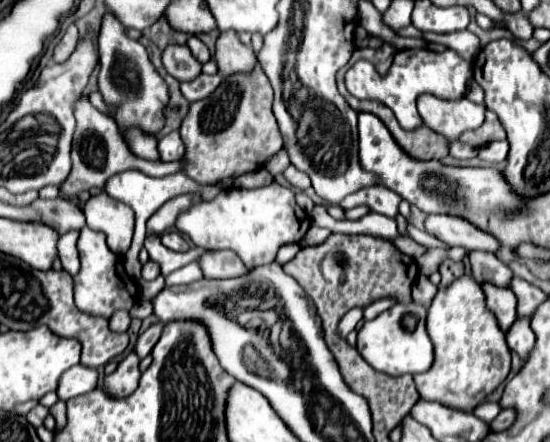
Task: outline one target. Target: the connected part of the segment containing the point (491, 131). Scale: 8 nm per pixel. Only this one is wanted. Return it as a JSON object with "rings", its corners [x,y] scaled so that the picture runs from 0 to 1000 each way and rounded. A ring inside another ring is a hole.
{"rings":[[[885,249],[882,253],[882,276],[867,294],[842,299],[835,308],[835,317],[845,321],[845,326],[856,326],[864,335],[867,330],[878,330],[878,326],[889,326],[896,317],[918,317],[918,294],[915,294],[915,285],[904,271],[907,267],[893,249]]]}

